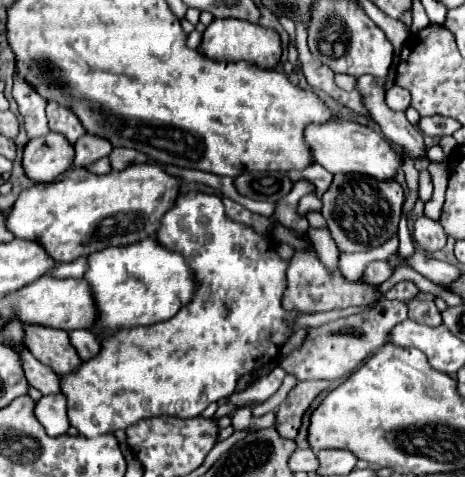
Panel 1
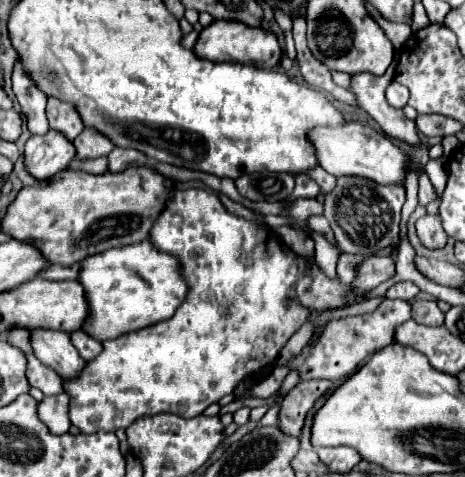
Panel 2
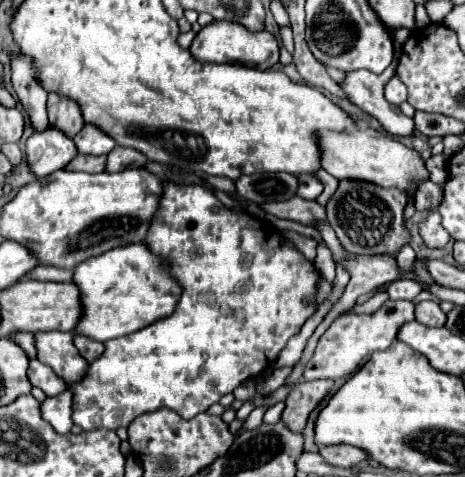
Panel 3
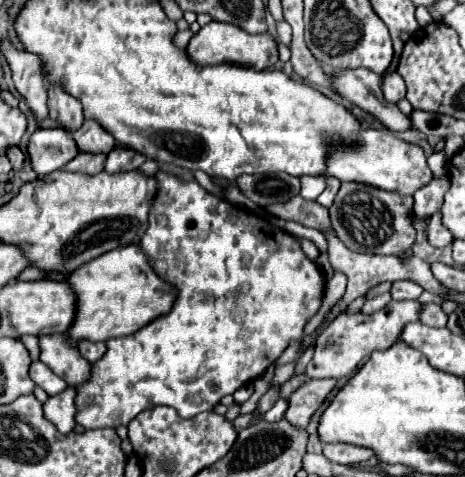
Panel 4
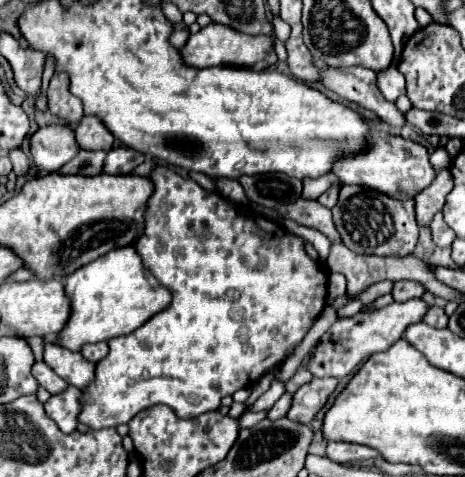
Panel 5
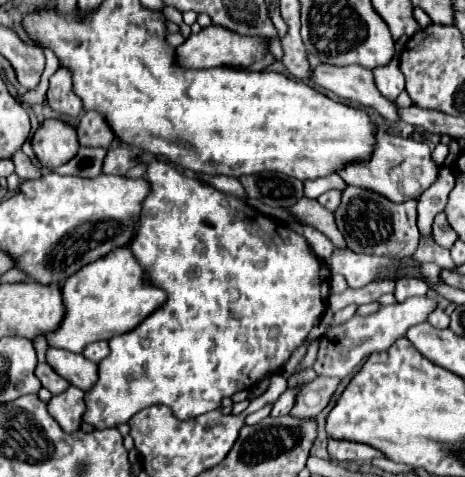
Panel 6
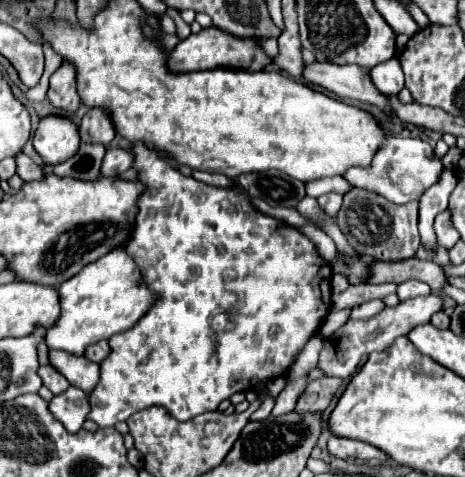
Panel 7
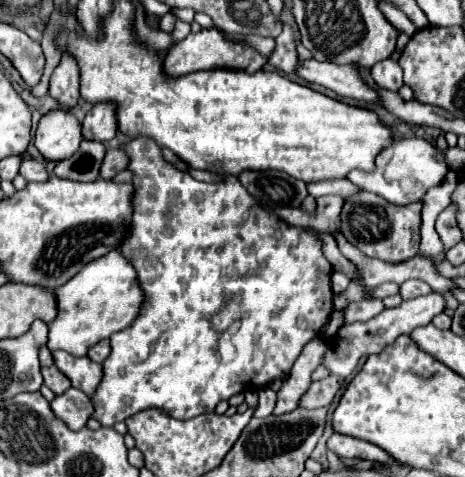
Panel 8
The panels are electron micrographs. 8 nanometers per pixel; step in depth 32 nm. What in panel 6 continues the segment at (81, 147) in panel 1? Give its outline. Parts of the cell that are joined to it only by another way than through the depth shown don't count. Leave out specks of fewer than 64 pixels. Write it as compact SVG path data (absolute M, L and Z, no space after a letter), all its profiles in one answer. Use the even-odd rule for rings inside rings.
M86 112L78 124L78 140L82 146L108 148L114 140L114 132L100 112Z

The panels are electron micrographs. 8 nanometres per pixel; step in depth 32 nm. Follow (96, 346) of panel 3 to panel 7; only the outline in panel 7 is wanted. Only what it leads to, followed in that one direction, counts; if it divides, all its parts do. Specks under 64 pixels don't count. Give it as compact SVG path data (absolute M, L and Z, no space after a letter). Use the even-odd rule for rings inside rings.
M100 340L100 342L96 342L96 344L92 344L90 348L86 348L86 358L88 360L92 360L92 362L102 362L106 356L108 356L108 352L110 352L110 346L108 346L108 342L106 340Z

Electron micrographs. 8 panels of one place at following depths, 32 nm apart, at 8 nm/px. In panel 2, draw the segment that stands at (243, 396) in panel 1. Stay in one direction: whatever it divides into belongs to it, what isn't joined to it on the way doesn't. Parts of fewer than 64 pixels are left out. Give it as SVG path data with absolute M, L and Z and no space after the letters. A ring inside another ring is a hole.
M274 368L262 382L258 382L252 390L252 396L258 396L258 398L268 398L272 396L280 386L282 386L282 380L286 378L286 374L290 372L290 368Z

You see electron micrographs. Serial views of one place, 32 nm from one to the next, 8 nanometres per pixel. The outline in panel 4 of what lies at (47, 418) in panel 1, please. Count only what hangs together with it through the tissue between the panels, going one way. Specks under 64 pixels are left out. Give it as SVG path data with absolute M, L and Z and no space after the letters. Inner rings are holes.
M68 386L64 392L50 396L44 402L44 416L62 432L70 434L76 426L76 388Z

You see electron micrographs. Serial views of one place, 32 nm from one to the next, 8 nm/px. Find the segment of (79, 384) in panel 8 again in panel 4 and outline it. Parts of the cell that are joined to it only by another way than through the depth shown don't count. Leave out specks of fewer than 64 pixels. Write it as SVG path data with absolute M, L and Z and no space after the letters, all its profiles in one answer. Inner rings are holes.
M58 336L40 338L40 360L52 368L54 374L66 380L68 386L82 386L92 376L92 364L80 356L76 348L68 348Z

